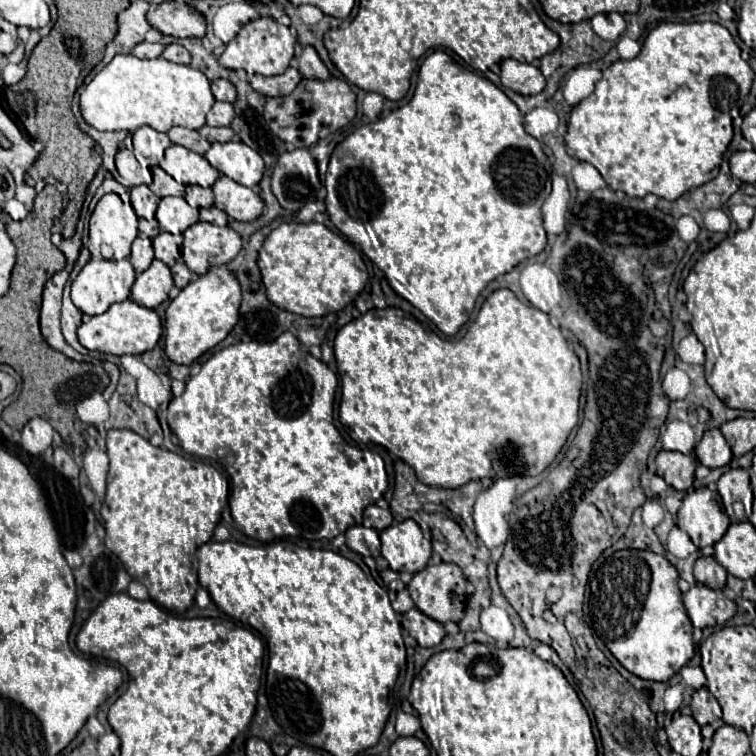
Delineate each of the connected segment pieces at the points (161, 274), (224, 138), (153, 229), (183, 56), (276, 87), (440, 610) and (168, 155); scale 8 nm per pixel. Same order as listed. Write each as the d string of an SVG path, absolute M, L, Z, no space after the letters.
M153 260L145 272L137 274L137 280L131 288L131 298L141 306L157 308L163 300L169 298L171 288L173 288L173 278L169 266L165 266L159 260Z
M203 126L199 132L201 132L209 142L229 142L229 140L233 140L233 136L235 136L235 132L233 132L229 126L225 126L225 128L209 128L209 126Z
M140 218L138 222L138 230L141 236L148 237L150 239L153 239L160 233L156 219L148 221L144 218Z
M179 44L165 46L163 58L169 60L169 62L175 62L175 64L185 64L185 66L191 62L191 54L183 46L179 46Z
M287 68L279 76L253 76L251 86L253 86L253 90L257 90L259 94L263 94L267 98L275 98L275 96L291 94L293 88L299 84L299 80L301 80L299 70Z
M437 564L437 566L427 566L421 572L413 574L411 582L407 584L407 590L415 602L415 606L423 612L429 614L429 618L437 618L437 622L459 622L463 618L463 610L465 610L465 602L467 602L467 594L465 594L465 586L467 580L461 572L461 568L457 564Z
M171 144L165 150L165 158L159 166L181 184L199 184L209 188L219 178L219 172L201 154L177 144Z

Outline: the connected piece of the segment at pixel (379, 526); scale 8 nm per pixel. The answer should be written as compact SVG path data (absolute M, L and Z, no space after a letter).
M371 504L365 508L363 512L363 526L367 528L375 528L375 530L383 530L387 526L393 524L393 516L389 510L379 508L377 504Z

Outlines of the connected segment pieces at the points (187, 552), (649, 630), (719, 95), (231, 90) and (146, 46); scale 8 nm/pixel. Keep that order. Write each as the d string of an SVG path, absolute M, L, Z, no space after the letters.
M133 430L107 432L107 456L111 460L107 474L107 496L101 508L105 522L105 546L123 562L129 576L147 586L149 598L173 614L183 614L195 598L199 588L193 572L195 550L209 542L221 518L223 506L228 504L230 483L219 470L199 460L183 458L167 448L155 448Z
M619 550L613 556L609 556L591 576L591 582L589 582L591 628L609 648L609 652L621 662L621 666L639 678L667 682L695 654L693 636L691 636L693 624L685 612L681 590L677 588L677 580L679 580L677 568L665 556L653 554L649 550Z
M663 22L663 24L659 24L657 28L653 28L649 32L649 36L643 42L641 54L637 58L613 62L607 70L603 70L603 76L605 78L601 78L597 82L595 92L591 96L587 96L583 102L579 102L577 106L573 106L571 116L569 116L567 134L565 134L565 144L567 144L567 148L571 150L571 154L575 158L595 166L611 190L621 190L631 198L645 198L647 194L655 194L655 196L665 198L665 200L677 200L679 196L683 196L691 188L703 186L705 182L709 182L717 176L723 154L725 154L725 150L727 150L727 146L731 144L731 138L733 138L733 124L731 124L733 120L731 120L729 112L731 112L731 102L735 102L735 90L729 88L727 84L739 84L739 92L749 92L751 82L753 82L753 70L741 58L741 50L739 50L739 46L735 44L733 36L729 34L729 30L725 26L715 24L715 22L691 22L691 24Z
M213 80L211 88L213 88L215 100L219 102L235 102L237 98L237 90L229 80Z
M141 42L133 48L133 56L137 58L159 58L163 52L161 44L149 44L149 42Z

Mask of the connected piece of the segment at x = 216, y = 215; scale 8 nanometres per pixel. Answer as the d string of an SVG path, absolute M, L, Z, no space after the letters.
M215 206L201 210L201 220L215 224L215 226L227 226L227 214Z

